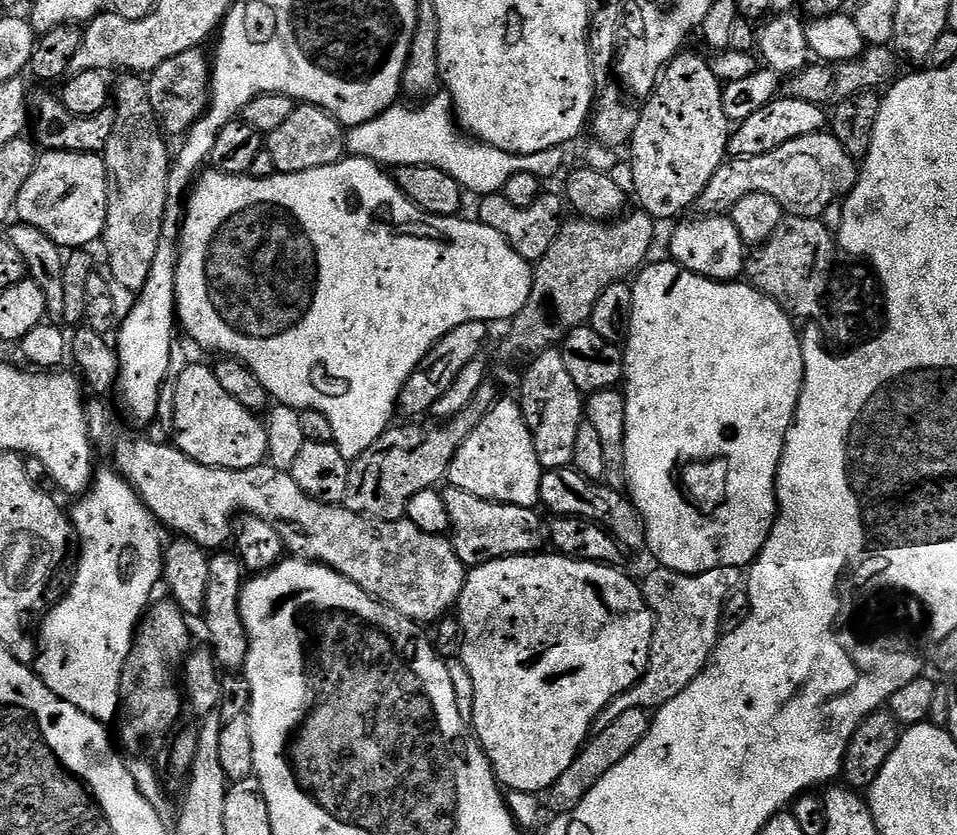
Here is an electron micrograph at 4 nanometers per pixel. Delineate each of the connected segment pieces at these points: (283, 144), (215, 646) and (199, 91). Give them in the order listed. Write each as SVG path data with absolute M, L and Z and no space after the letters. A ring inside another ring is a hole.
M300 104L290 118L278 126L278 130L267 133L266 150L274 158L277 173L318 170L318 166L330 166L345 159L346 132L332 115L315 104Z
M228 550L217 551L209 559L208 566L210 576L206 582L206 606L202 623L208 627L208 636L212 639L210 647L217 665L224 670L240 670L246 662L249 642L240 613L240 589L246 579L246 569L241 564L239 556Z
M203 47L185 50L184 53L162 62L162 66L158 66L147 77L150 106L154 106L154 114L160 119L160 127L169 137L183 137L188 129L196 125L196 121L208 107L212 65L209 53L204 51Z

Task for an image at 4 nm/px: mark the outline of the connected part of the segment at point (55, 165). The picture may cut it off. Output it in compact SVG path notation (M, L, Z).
M45 151L37 159L34 174L26 178L22 194L18 194L15 219L22 224L33 224L46 234L62 250L87 249L104 235L108 213L108 171L103 155L99 152L54 152Z

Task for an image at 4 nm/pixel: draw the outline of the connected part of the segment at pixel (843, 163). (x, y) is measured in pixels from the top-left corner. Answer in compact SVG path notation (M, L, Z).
M831 131L811 132L802 138L794 138L782 146L770 150L770 154L733 156L725 159L724 164L718 166L718 170L714 170L714 178L710 178L710 182L706 182L706 190L702 190L702 194L696 199L694 208L695 211L698 210L697 213L700 216L728 214L731 213L735 204L742 202L742 198L746 198L746 194L761 192L762 194L770 194L770 198L774 198L780 203L780 207L789 216L815 216L820 218L823 217L824 211L831 204L837 203L851 192L852 187L856 185L857 175L857 157L851 156L842 146L842 142L838 142L838 138L832 136Z

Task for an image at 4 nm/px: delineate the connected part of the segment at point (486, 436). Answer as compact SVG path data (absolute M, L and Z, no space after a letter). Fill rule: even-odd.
M497 399L474 426L474 430L462 442L462 446L456 451L452 459L452 465L448 468L447 483L458 490L466 490L466 494L474 494L483 500L491 500L493 504L513 504L523 508L536 508L540 504L540 478L542 469L538 462L538 454L534 450L534 438L526 426L526 418L522 414L519 403L515 399Z

